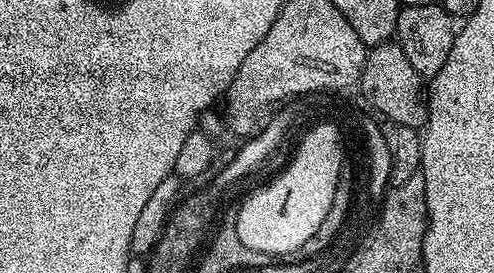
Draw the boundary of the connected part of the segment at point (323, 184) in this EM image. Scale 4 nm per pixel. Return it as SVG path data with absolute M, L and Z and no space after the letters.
M315 125L301 134L301 140L293 150L294 158L285 162L284 168L273 179L267 180L263 187L255 188L250 198L238 209L238 218L233 218L232 224L239 235L240 241L254 251L267 255L274 253L294 253L310 244L312 235L324 223L324 215L328 215L328 207L332 207L332 199L340 192L338 180L342 177L342 153L344 154L344 137L338 134L334 125Z

